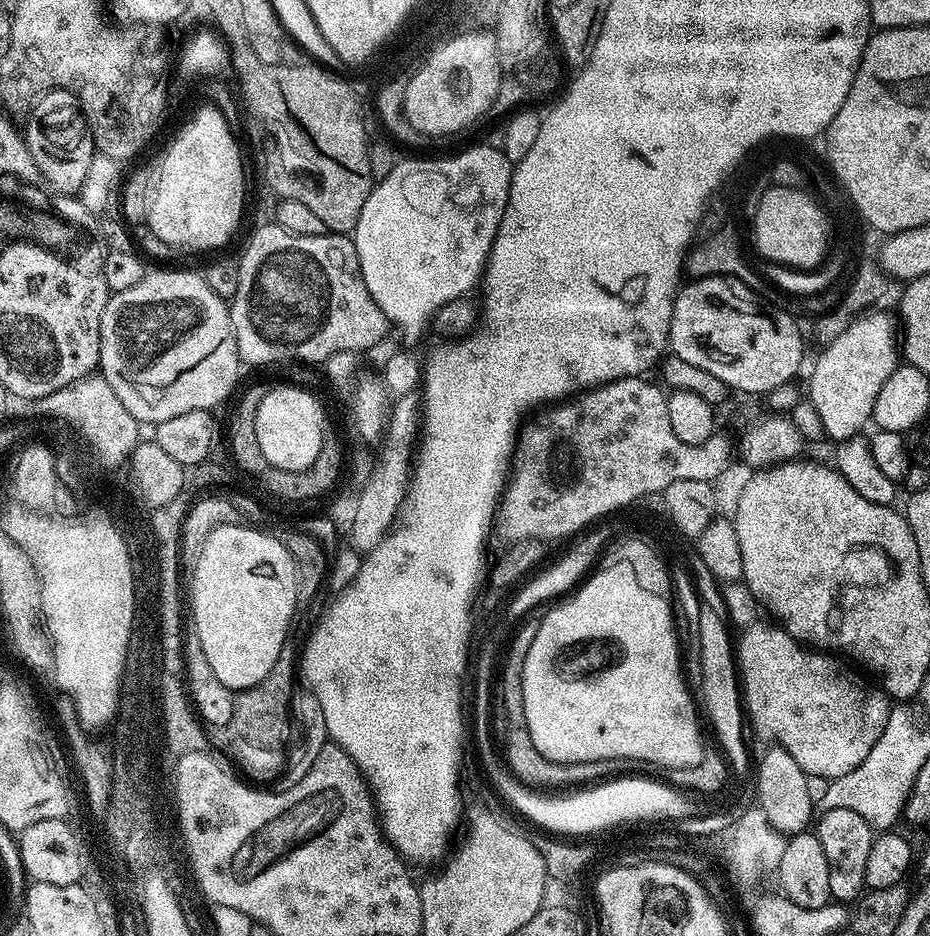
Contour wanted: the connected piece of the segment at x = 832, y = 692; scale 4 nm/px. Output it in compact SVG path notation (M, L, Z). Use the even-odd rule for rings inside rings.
M757 622L747 625L743 629L744 632L740 636L740 645L738 643L734 648L734 656L738 661L738 680L742 685L742 704L746 709L747 719L752 719L752 728L764 740L772 740L773 745L782 747L786 750L786 754L790 754L790 758L794 758L794 762L798 762L798 766L802 766L802 770L809 776L821 776L829 782L842 778L842 774L850 774L850 770L854 770L858 766L862 766L862 762L866 762L866 754L870 754L870 750L874 750L874 742L878 742L878 738L882 738L882 730L886 730L886 722L888 715L892 713L894 704L883 687L867 684L862 677L856 672L847 672L838 661L835 655L829 654L824 650L813 650L811 647L805 646L799 640L795 640L789 632L777 626L775 623L763 624Z

